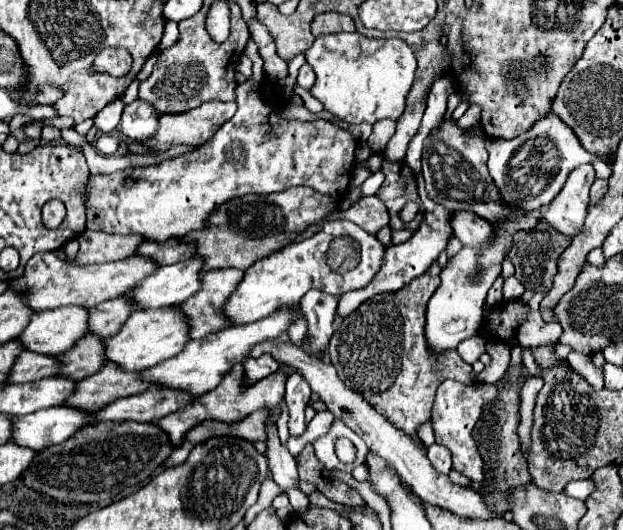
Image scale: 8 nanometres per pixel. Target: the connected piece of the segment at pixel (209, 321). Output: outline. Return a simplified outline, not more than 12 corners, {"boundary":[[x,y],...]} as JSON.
{"boundary":[[244,272],[202,276],[200,290],[180,304],[190,340],[228,326],[222,302]]}

